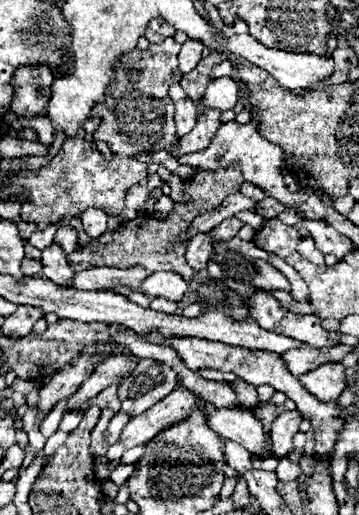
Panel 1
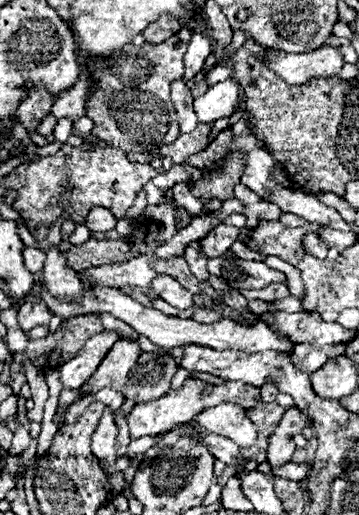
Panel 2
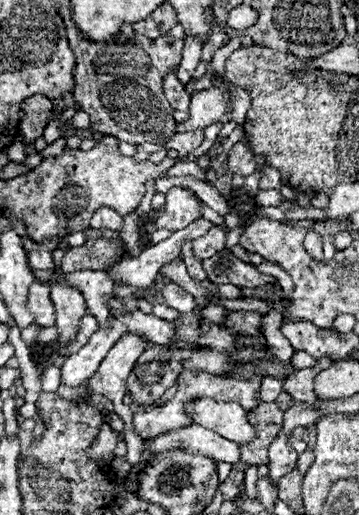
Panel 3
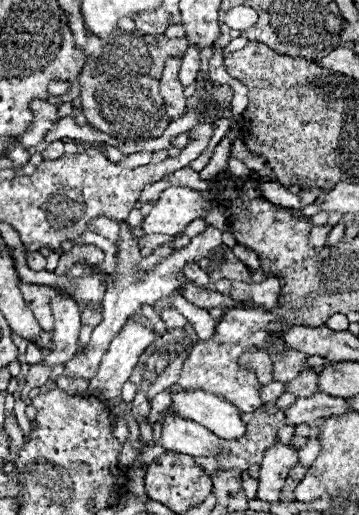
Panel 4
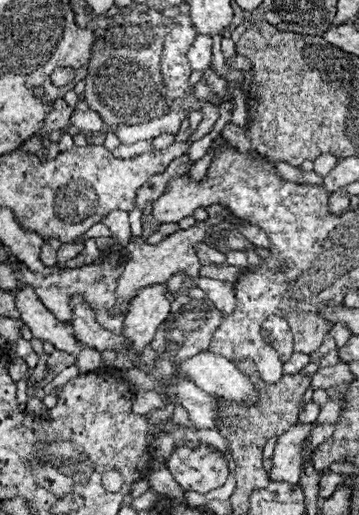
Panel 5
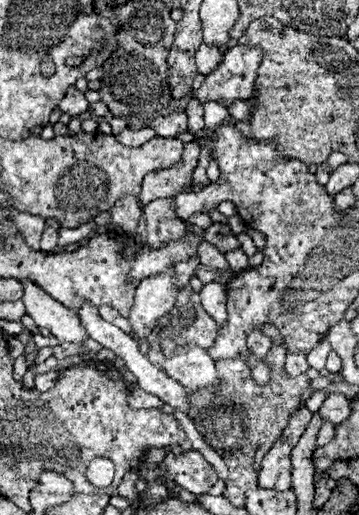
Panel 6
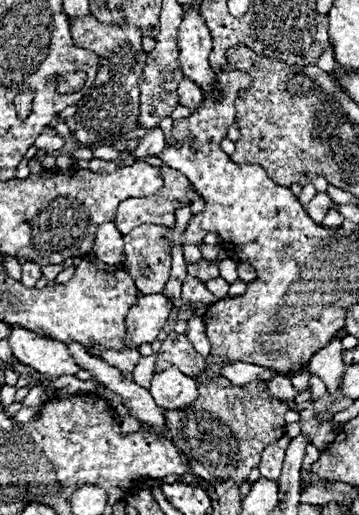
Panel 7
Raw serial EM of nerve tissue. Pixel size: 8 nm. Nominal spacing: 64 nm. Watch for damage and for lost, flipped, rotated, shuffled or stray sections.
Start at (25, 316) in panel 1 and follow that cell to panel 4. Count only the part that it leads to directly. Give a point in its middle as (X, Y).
(38, 296)

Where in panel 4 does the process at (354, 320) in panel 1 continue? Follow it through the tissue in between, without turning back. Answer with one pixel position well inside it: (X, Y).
(339, 323)

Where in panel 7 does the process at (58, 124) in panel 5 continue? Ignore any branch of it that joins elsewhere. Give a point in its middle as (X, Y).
(49, 140)

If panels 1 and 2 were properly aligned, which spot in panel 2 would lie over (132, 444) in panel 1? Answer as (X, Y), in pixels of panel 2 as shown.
(133, 438)

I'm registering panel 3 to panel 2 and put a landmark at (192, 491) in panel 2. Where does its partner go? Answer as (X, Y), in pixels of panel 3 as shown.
(200, 496)

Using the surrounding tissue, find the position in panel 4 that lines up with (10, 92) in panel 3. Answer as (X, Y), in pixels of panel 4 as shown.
(11, 94)

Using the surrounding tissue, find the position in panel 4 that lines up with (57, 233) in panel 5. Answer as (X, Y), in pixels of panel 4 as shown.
(44, 241)

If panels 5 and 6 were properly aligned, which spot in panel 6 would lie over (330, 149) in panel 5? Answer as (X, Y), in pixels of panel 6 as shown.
(336, 152)

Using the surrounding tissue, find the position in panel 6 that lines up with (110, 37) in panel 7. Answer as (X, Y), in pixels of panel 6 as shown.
(135, 4)

